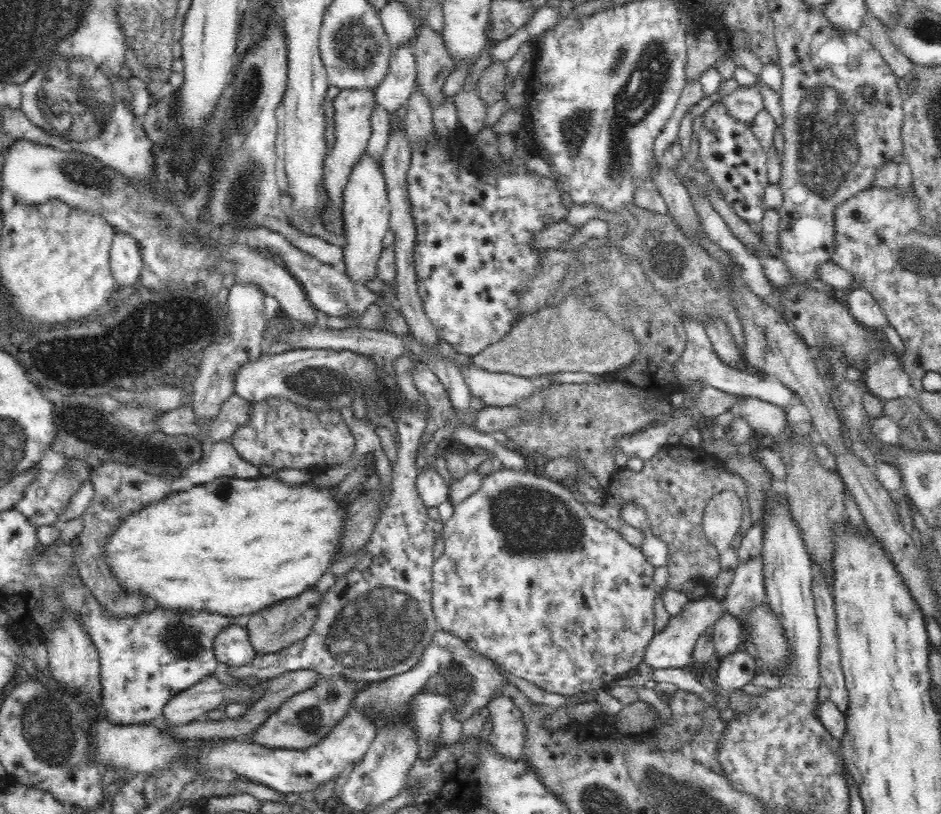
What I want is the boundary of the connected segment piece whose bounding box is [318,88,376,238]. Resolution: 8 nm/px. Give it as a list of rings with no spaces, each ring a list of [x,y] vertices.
[[[341,88],[338,96],[334,98],[334,124],[336,132],[334,146],[323,156],[321,164],[321,188],[325,199],[321,202],[318,212],[322,219],[324,230],[336,238],[346,237],[346,219],[344,219],[344,190],[348,184],[351,168],[354,161],[364,149],[368,149],[371,137],[369,116],[375,105],[374,92],[357,91],[356,89]]]

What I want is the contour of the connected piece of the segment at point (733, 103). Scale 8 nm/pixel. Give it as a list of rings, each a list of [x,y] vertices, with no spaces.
[[[761,80],[749,87],[739,86],[728,98],[724,98],[728,109],[735,117],[752,123],[758,112],[764,110],[764,88]]]

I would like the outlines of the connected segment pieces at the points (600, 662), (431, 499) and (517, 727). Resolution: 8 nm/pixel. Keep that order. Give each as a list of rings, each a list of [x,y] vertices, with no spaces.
[[[498,467],[496,472],[484,478],[478,491],[455,505],[453,515],[442,524],[440,532],[445,548],[442,556],[434,561],[431,568],[432,608],[437,626],[455,632],[470,648],[500,664],[506,672],[525,678],[548,692],[572,695],[605,688],[621,677],[626,677],[628,672],[636,670],[638,664],[646,661],[648,646],[657,633],[655,604],[659,588],[652,580],[655,566],[648,562],[641,547],[627,541],[624,535],[610,527],[606,521],[595,519],[581,501],[574,499],[572,488],[565,482],[538,478],[532,473],[522,475]]]
[[[428,464],[419,470],[416,486],[427,508],[440,506],[452,496],[451,487],[444,481],[444,476],[434,464]]]
[[[508,695],[490,701],[487,704],[493,722],[490,740],[504,755],[522,757],[528,742],[528,723],[516,701]]]

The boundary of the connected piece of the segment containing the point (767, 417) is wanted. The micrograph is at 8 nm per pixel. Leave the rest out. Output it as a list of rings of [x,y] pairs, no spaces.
[[[736,395],[727,411],[734,419],[745,420],[755,432],[775,435],[783,425],[782,407],[755,397]]]

